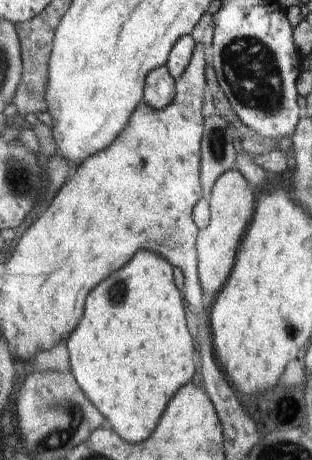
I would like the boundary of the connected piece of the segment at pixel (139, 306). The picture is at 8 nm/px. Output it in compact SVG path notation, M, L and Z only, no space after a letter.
M139 250L102 284L97 284L85 298L84 314L66 339L69 372L86 398L106 418L122 440L130 444L144 442L158 424L164 409L178 388L191 382L195 368L192 361L195 338L187 327L183 296L172 276L173 266L155 252Z

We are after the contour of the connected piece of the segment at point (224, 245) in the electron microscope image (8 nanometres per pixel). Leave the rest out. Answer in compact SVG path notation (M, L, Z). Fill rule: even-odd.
M237 168L222 174L212 187L209 200L211 219L206 228L198 231L196 241L197 269L201 287L208 303L214 300L214 296L224 286L232 267L235 265L235 256L247 226L252 220L255 202L256 197L251 191L251 186Z

